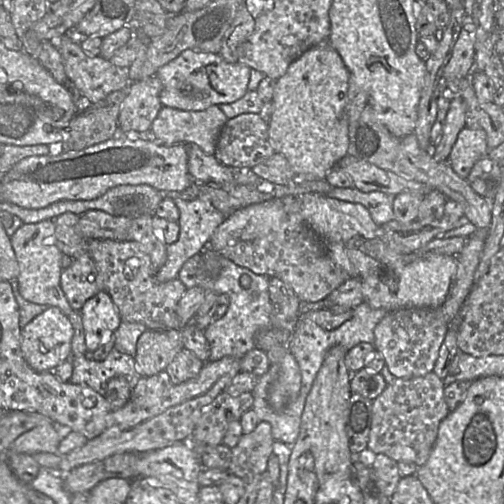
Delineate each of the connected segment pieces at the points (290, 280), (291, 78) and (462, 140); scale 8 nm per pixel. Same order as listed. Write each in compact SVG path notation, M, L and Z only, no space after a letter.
M289 195L234 211L215 229L206 247L255 274L281 279L301 302L324 300L349 279L329 258L322 240L304 220L297 196Z
M329 43L314 46L305 51L299 58L297 58L290 64L287 72L279 79L277 79L272 99L273 112L268 122L269 139L273 149L275 150L275 153L282 154L287 159L296 178L312 178L323 180L325 179L327 173L337 165L338 161L348 154L349 121L345 112L345 106L347 103L348 82L349 71L345 66L339 53L334 50Z
M464 127L451 149L448 162L456 174L466 179L474 164L488 151L486 132L481 128Z

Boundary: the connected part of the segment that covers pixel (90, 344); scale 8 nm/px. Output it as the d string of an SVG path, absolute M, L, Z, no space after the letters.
M106 290L88 299L80 310L85 331L87 352L94 352L114 333L122 319L111 296Z

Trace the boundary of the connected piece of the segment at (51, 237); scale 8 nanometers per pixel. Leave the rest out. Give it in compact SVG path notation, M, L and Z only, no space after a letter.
M55 221L23 224L11 237L11 244L20 268L17 281L21 296L34 304L57 307L69 316L74 310L61 288L63 253L55 243Z

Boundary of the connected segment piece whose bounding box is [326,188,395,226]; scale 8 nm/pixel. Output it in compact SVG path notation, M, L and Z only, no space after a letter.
M332 188L327 196L351 203L359 203L367 208L372 220L379 226L395 220L393 213L394 196L379 192L362 192L356 188Z

